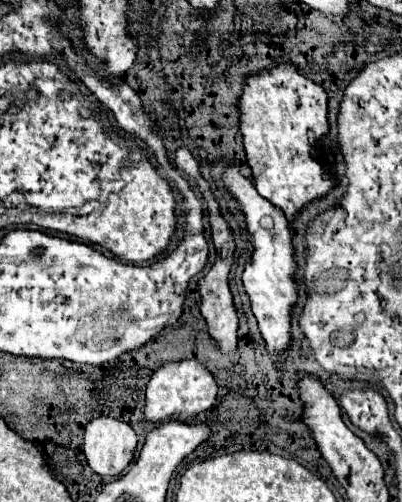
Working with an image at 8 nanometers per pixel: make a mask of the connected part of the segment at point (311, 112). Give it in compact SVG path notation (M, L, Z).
M285 63L277 69L247 79L245 95L239 99L241 133L247 163L253 169L257 191L285 213L289 223L311 201L323 199L339 185L335 177L325 177L327 163L317 161L319 139L329 133L327 93L317 83L303 77L297 67Z

